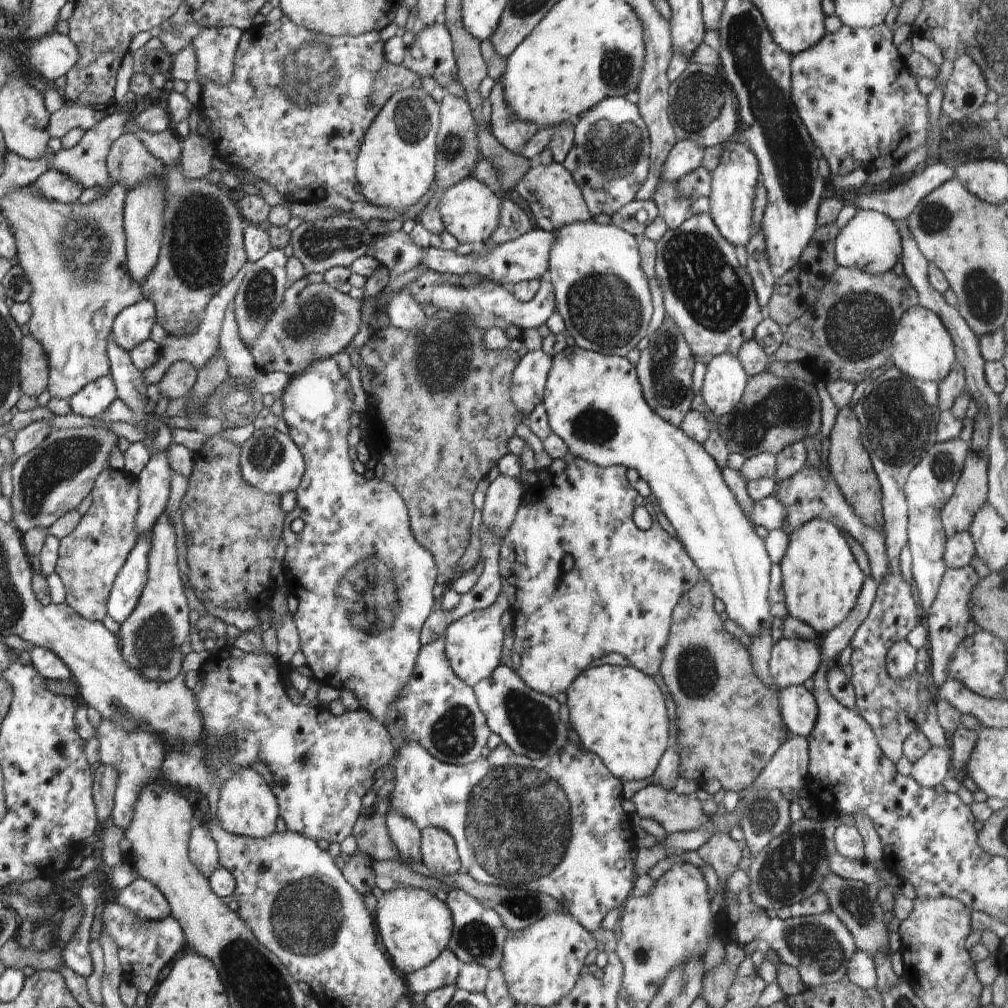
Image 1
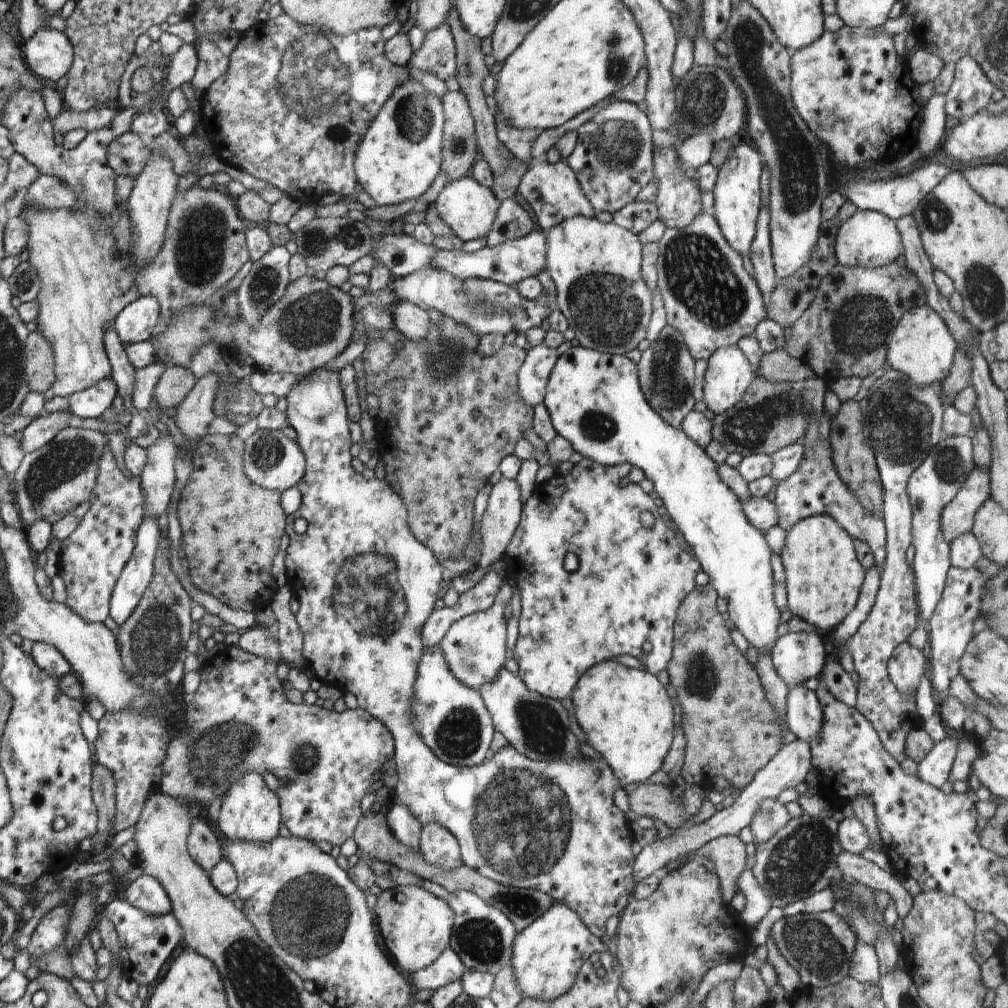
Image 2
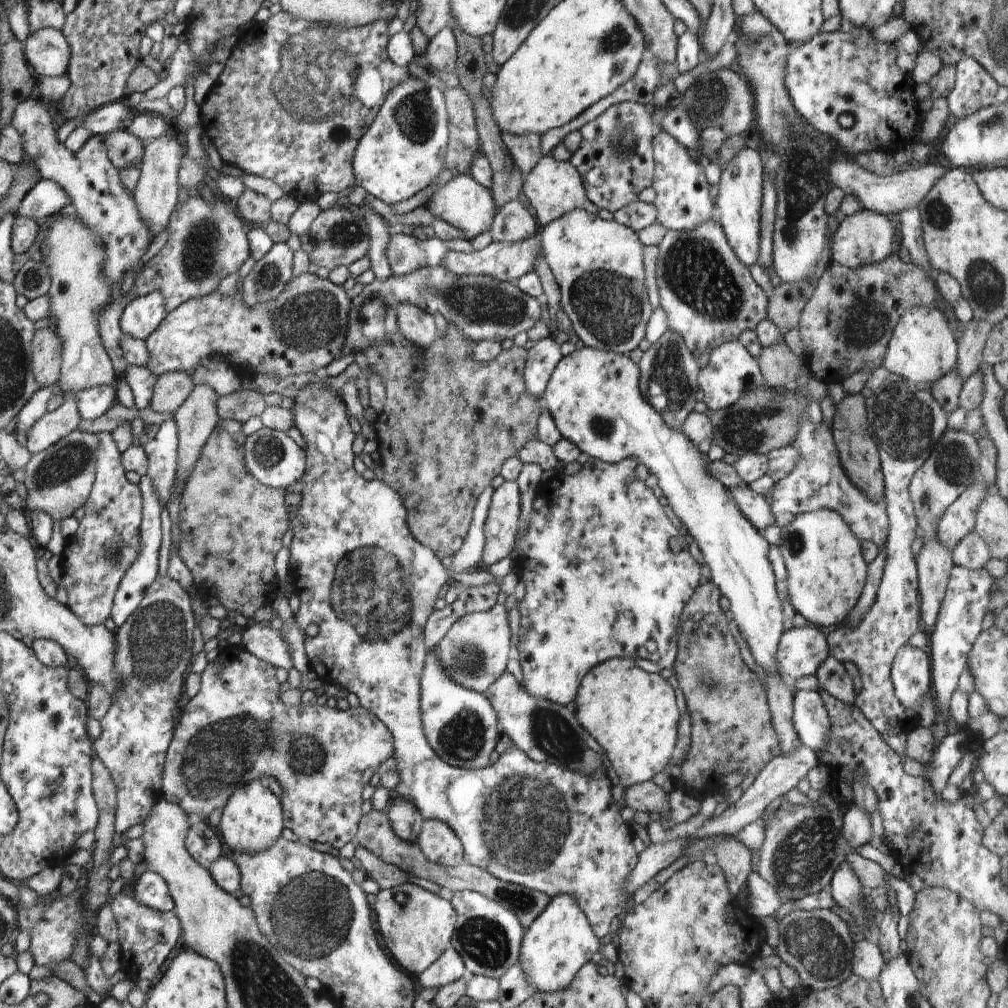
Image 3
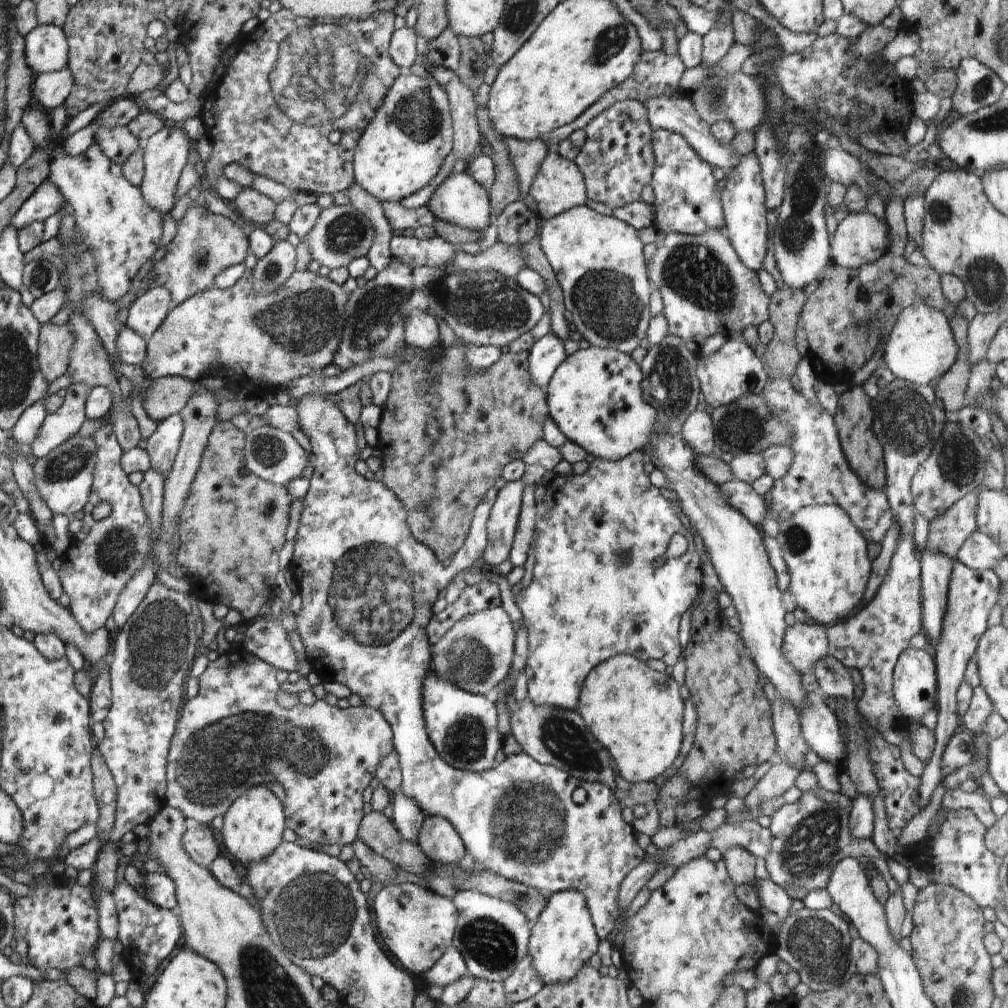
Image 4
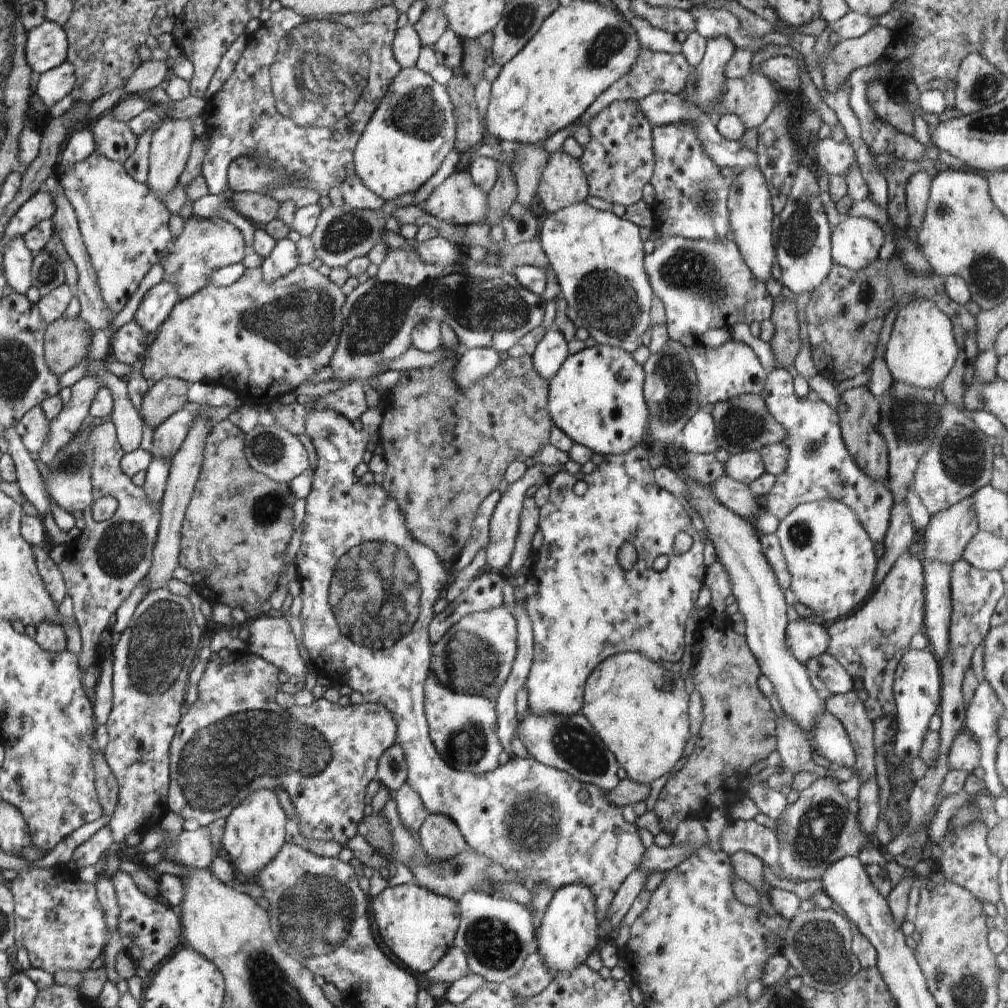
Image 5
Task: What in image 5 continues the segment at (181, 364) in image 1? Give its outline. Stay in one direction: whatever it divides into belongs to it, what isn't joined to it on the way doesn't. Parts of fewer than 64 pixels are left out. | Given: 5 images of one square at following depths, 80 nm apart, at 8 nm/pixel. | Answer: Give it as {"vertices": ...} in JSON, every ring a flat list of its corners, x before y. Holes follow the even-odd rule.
{"vertices":[[165,376,162,380,152,383,143,396,140,410,143,422,155,429,168,417,188,406,188,389,189,384,179,378]]}

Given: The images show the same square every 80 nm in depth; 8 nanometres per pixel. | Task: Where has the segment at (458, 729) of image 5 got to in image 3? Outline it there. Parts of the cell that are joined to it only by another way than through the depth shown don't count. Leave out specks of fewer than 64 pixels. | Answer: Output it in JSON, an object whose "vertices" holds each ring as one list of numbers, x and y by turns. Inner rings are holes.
{"vertices":[[436,649,427,652,419,687,422,730,438,758,463,769,481,769,490,765,490,754,495,750,496,738,501,731,488,697,456,684,446,674]]}

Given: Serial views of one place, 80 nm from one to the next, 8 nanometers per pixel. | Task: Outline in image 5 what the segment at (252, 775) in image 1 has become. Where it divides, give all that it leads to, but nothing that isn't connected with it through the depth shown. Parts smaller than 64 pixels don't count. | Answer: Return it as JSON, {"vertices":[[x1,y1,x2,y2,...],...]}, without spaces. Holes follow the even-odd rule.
{"vertices":[[272,788,256,789,251,795,243,798,243,801,227,816,221,839,234,867,249,878,257,876,259,870,268,866,286,843,284,841,286,819,286,814]]}

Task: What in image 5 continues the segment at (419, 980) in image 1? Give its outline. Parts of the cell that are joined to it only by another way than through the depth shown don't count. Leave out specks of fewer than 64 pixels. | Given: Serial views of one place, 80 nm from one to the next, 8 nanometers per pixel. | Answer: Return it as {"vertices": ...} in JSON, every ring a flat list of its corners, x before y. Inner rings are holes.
{"vertices":[[454,946,426,973,431,983,442,982,452,984,455,980,470,973,467,958,464,952]]}

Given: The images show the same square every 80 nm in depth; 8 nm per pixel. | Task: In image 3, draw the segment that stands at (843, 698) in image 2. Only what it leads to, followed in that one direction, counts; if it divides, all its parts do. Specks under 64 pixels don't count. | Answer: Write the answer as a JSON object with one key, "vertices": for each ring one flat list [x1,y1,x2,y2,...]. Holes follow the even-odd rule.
{"vertices":[[829,656,818,667,815,674,818,678,820,689,829,692,834,698,841,700,843,703,854,705,856,692,853,687,853,678,851,678,844,664,836,658]]}

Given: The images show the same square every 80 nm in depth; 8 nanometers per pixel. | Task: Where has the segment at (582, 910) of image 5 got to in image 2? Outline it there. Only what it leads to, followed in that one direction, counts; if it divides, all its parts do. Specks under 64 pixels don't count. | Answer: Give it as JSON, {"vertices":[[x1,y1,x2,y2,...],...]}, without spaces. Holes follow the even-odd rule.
{"vertices":[[554,902,544,914,516,933,512,941,511,967,517,989,523,999,551,1002,572,988,580,967,594,952,604,950,607,949,601,938,586,928,571,906]]}

